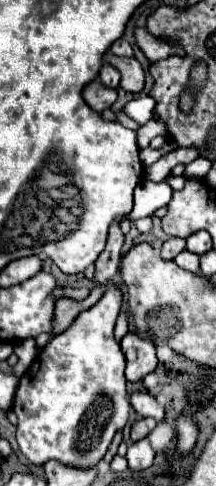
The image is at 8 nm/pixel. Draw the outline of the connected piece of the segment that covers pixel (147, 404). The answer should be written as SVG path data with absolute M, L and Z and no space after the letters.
M132 392L130 394L130 404L132 404L132 408L140 414L140 416L152 416L152 418L156 418L158 422L160 420L164 420L164 408L156 402L156 398L154 396L150 396L150 394L146 394L146 392Z

